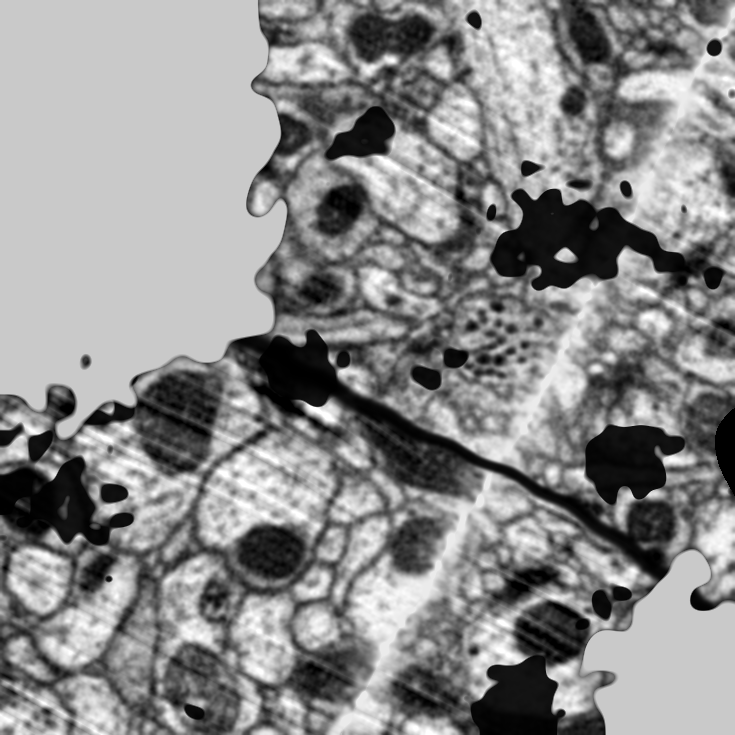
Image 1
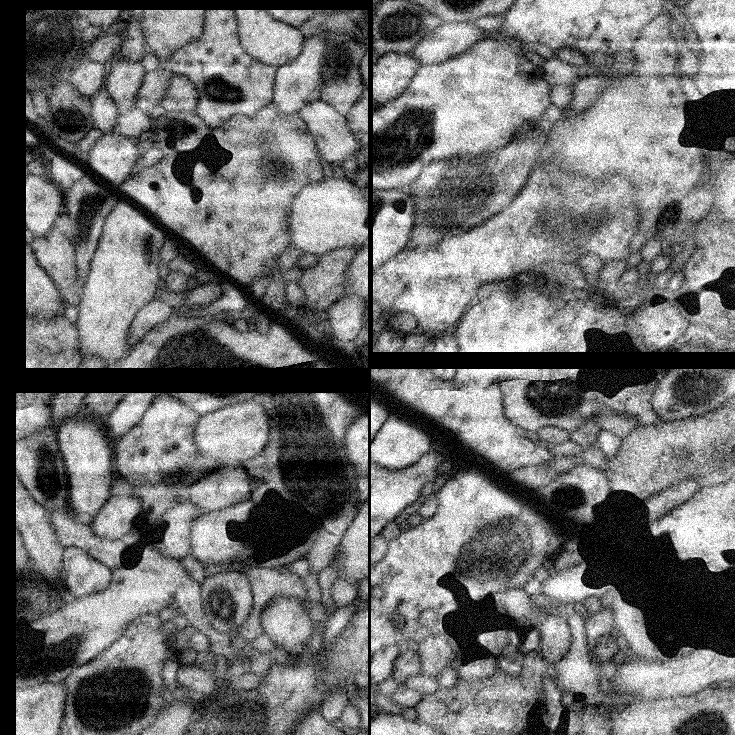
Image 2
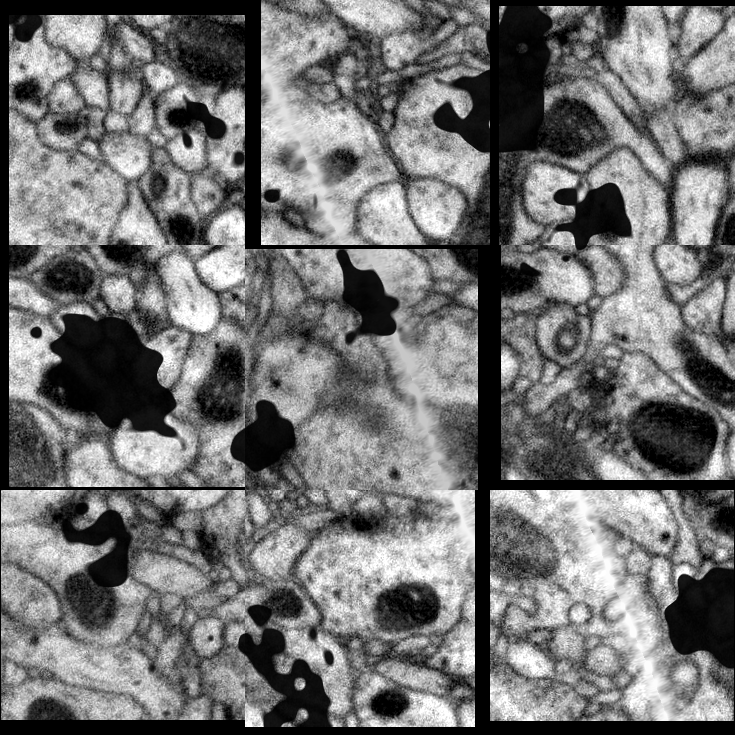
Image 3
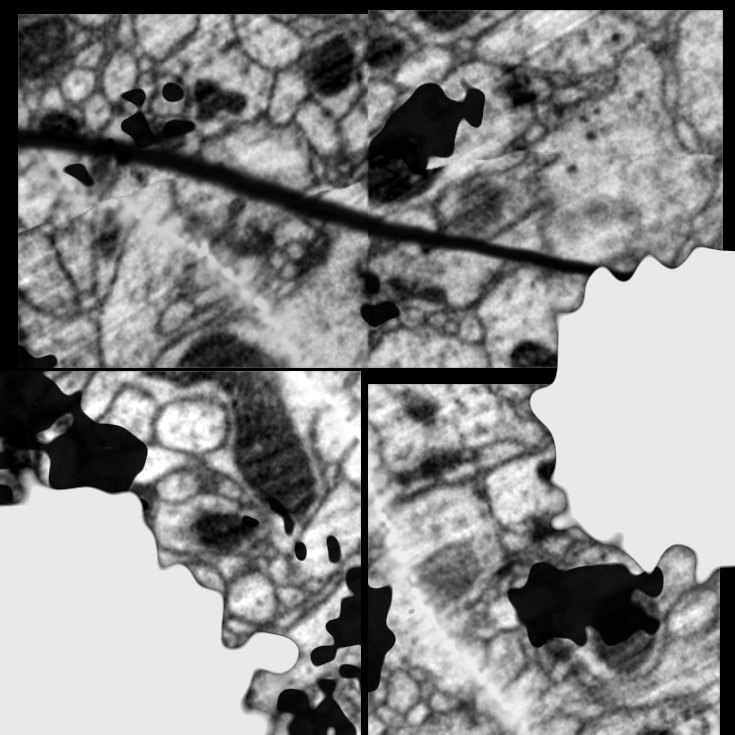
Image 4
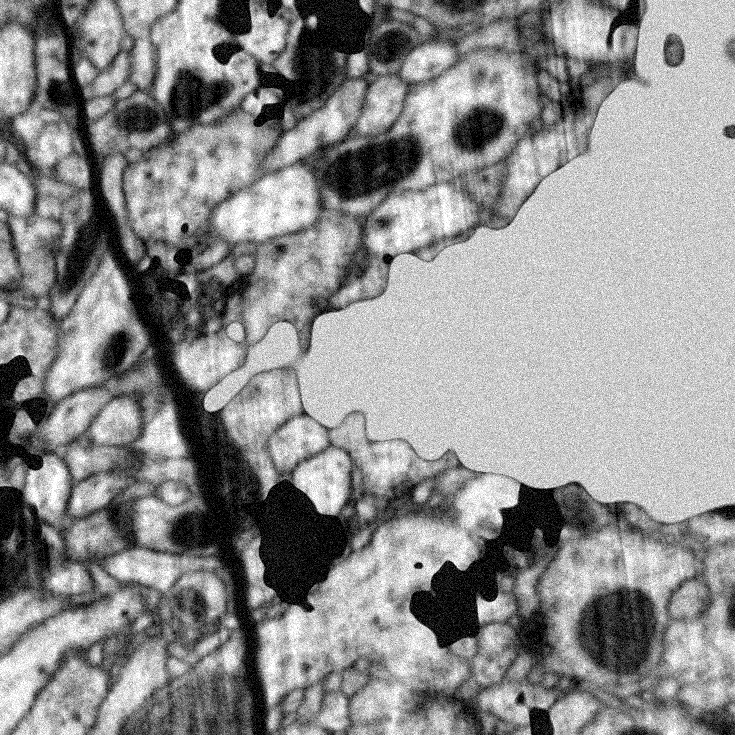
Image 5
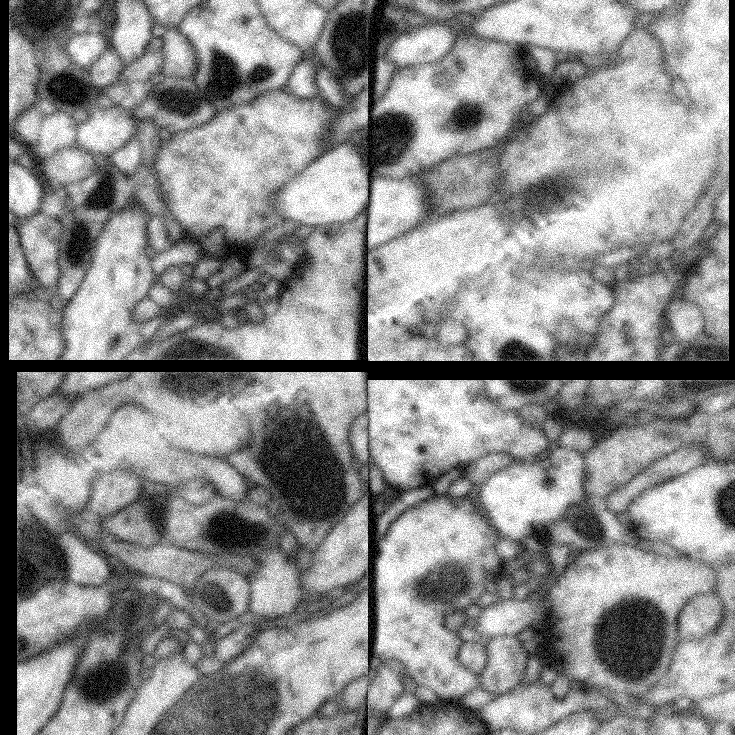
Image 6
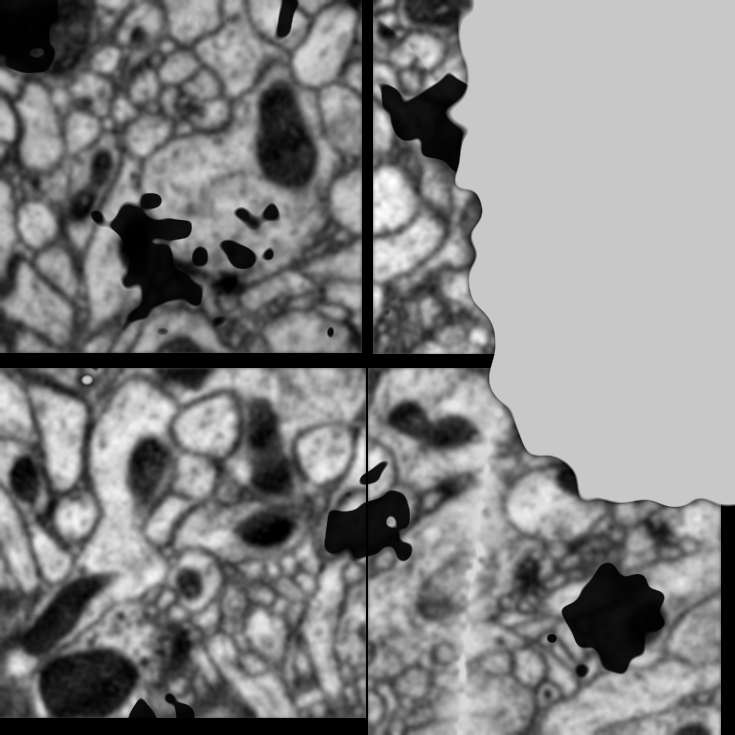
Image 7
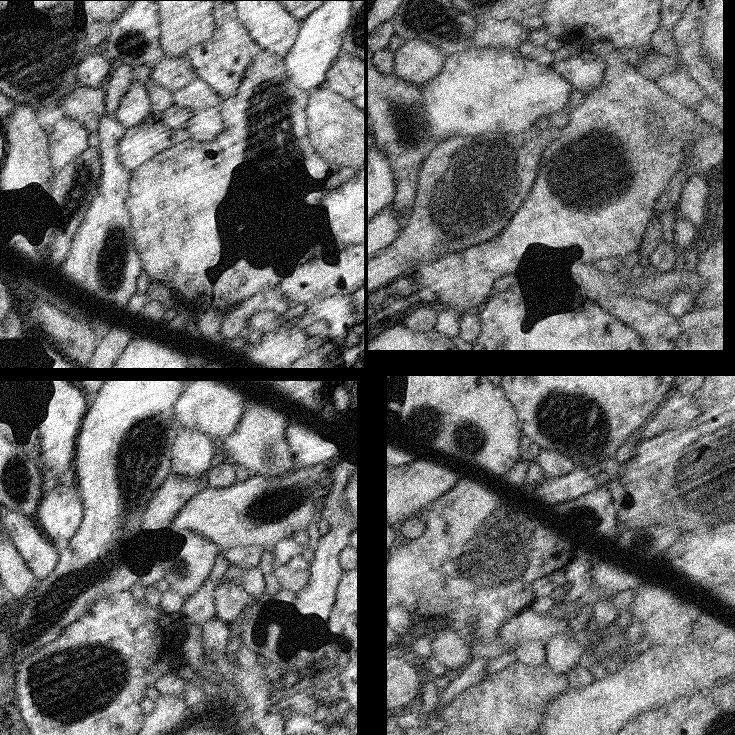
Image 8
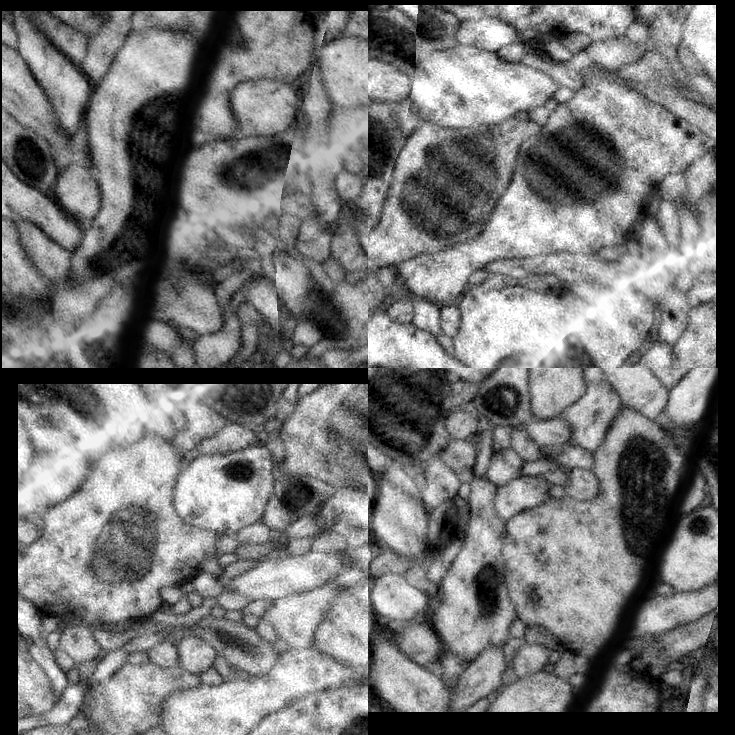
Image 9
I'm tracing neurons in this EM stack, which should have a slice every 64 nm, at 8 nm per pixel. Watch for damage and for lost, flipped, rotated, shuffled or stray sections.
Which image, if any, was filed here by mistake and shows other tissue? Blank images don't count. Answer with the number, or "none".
1

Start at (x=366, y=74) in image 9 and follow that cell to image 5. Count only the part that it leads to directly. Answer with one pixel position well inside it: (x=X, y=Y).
(x=321, y=484)

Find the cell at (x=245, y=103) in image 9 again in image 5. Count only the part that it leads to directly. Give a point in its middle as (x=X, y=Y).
(x=302, y=437)

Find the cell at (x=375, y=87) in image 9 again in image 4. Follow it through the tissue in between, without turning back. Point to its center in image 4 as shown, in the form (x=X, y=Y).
(x=375, y=104)

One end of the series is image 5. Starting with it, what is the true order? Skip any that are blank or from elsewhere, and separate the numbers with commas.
5, 6, 4, 2, 3, 7, 8, 9

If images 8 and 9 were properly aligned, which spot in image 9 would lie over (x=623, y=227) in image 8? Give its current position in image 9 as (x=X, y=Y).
(x=605, y=218)

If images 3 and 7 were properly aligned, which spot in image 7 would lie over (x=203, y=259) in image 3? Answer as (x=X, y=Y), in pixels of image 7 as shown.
(x=302, y=16)

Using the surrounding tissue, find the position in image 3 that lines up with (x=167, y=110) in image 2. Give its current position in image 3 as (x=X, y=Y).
(x=85, y=109)

